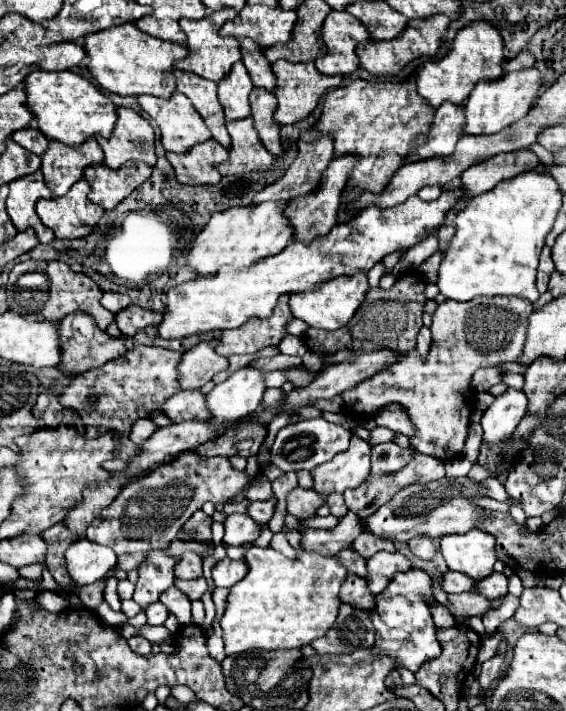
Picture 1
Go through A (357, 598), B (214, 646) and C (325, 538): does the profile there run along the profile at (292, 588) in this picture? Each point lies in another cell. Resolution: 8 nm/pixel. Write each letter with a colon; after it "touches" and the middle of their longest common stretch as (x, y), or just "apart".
A: touches (340, 588)
B: touches (222, 639)
C: touches (317, 552)

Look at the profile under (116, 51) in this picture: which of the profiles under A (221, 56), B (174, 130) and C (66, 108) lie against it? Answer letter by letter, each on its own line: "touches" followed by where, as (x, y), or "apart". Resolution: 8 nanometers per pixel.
A: touches (183, 57)
B: touches (152, 95)
C: touches (96, 84)

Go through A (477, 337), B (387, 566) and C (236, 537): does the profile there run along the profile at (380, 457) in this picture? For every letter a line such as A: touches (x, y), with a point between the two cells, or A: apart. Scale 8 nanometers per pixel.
A: touches (426, 454)
B: apart
C: apart

